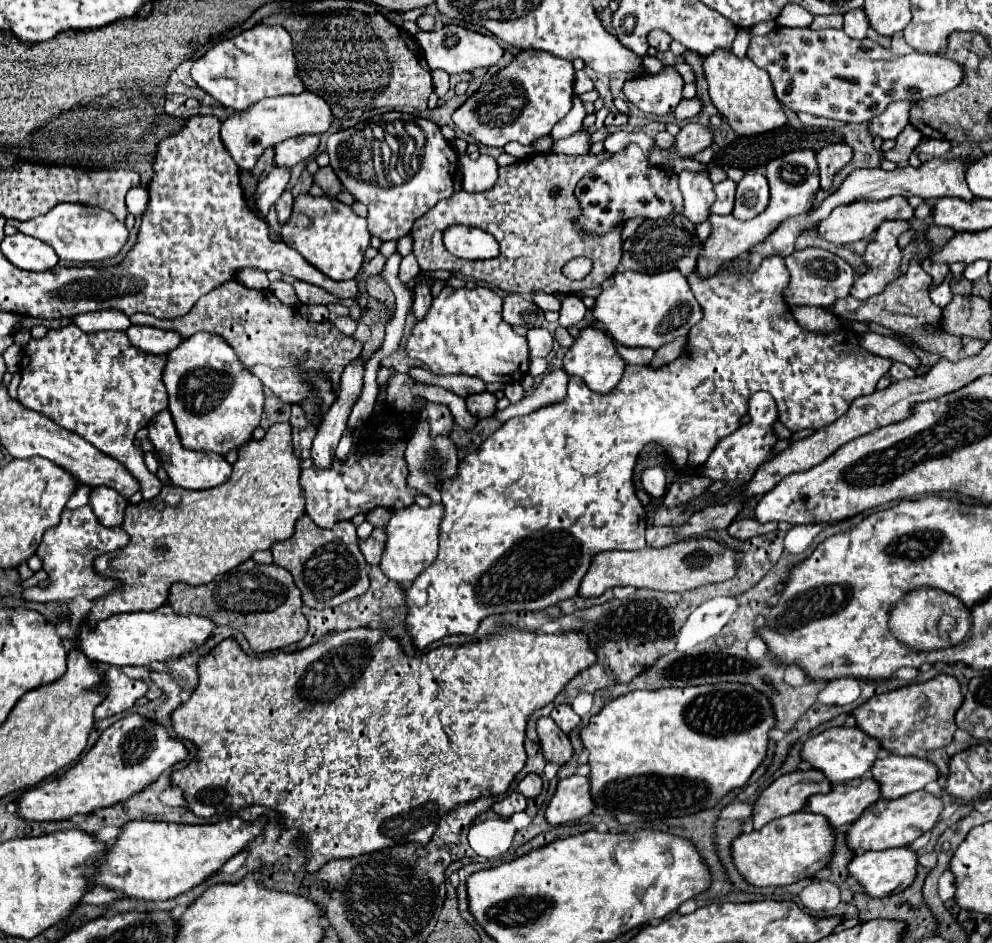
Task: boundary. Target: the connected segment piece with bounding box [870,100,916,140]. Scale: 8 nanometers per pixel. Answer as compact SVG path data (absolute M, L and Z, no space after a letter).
M902 100L896 104L890 104L882 114L870 120L870 132L880 138L896 138L908 124L910 124L910 108L916 102Z

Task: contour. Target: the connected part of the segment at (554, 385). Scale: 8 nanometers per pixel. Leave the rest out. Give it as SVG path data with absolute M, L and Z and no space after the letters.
M562 368L552 370L542 378L542 382L538 384L538 388L532 394L526 394L520 402L510 404L506 410L498 410L494 414L494 418L498 418L500 422L506 422L514 416L524 416L528 412L534 412L546 404L560 402L566 396L566 386L568 386L566 370L562 370Z

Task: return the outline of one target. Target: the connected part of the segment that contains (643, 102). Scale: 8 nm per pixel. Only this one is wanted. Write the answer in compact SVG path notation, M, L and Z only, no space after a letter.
M666 66L666 70L660 74L628 80L624 84L624 94L642 112L654 116L668 116L682 100L682 88L682 76L672 66Z

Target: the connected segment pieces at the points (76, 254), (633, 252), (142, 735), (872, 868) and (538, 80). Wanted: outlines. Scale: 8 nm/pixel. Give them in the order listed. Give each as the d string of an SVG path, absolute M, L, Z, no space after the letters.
M58 204L44 216L32 218L28 222L7 219L6 224L14 226L22 234L46 242L48 246L54 248L58 258L72 260L72 262L96 262L96 260L110 258L120 252L120 248L128 238L128 228L124 226L124 222L116 220L112 212L106 212L102 208L90 208L84 204Z
M670 216L666 220L646 220L636 228L636 232L624 240L624 256L618 266L618 272L636 270L646 274L666 272L666 270L680 270L688 276L696 268L698 252L700 252L700 238L696 234L696 224L690 224L684 216Z
M132 712L106 728L94 748L60 778L26 790L18 800L18 814L24 820L36 822L68 820L80 814L90 814L140 794L156 782L164 770L186 758L188 748L180 740L172 738L162 724Z
M902 846L886 852L864 852L854 856L848 872L862 884L868 896L882 898L906 890L914 882L916 866L916 852Z
M520 50L514 60L484 82L454 114L454 124L484 146L506 146L508 142L532 144L570 112L574 98L574 66L542 50Z

